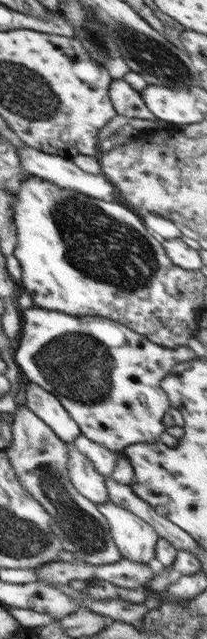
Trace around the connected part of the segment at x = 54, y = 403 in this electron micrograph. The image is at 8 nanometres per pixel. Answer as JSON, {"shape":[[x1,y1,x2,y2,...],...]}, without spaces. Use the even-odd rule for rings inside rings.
{"shape":[[27,382,25,395,27,408,37,415,63,442,73,443,75,438,82,435,58,397,31,382]]}

